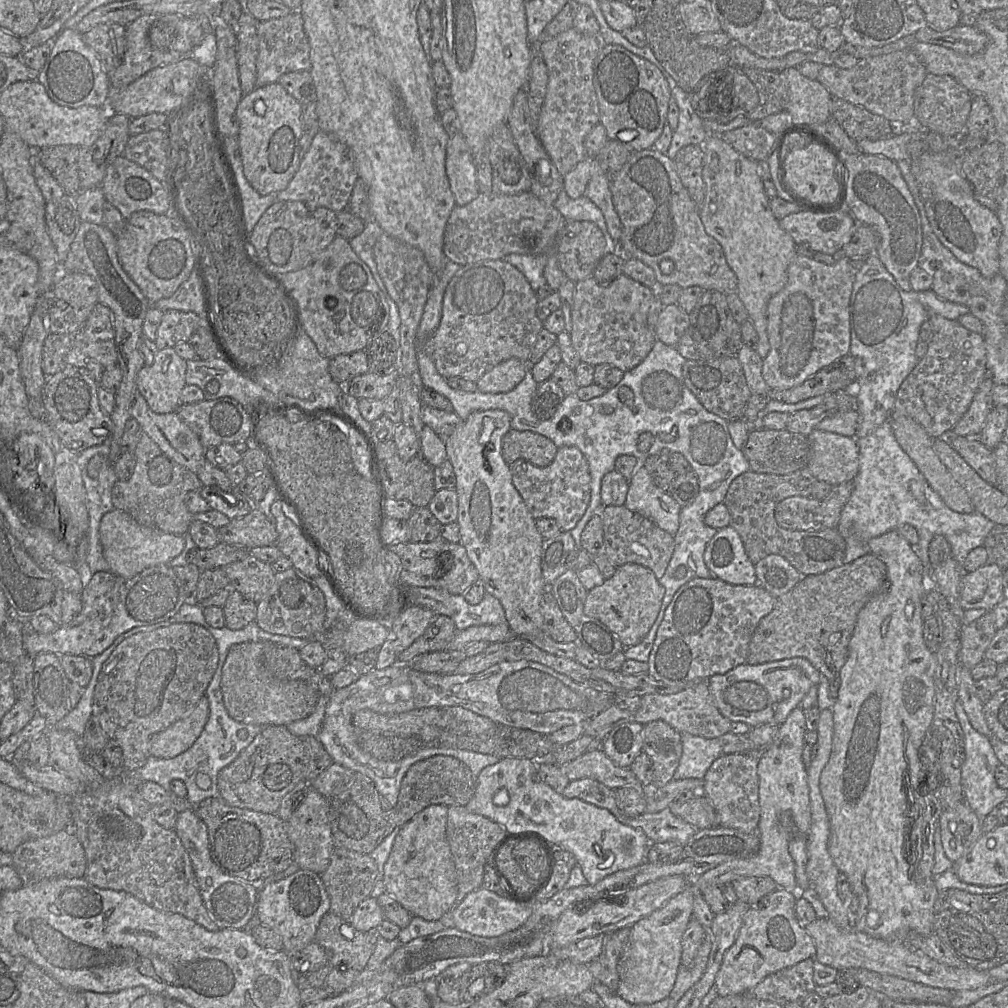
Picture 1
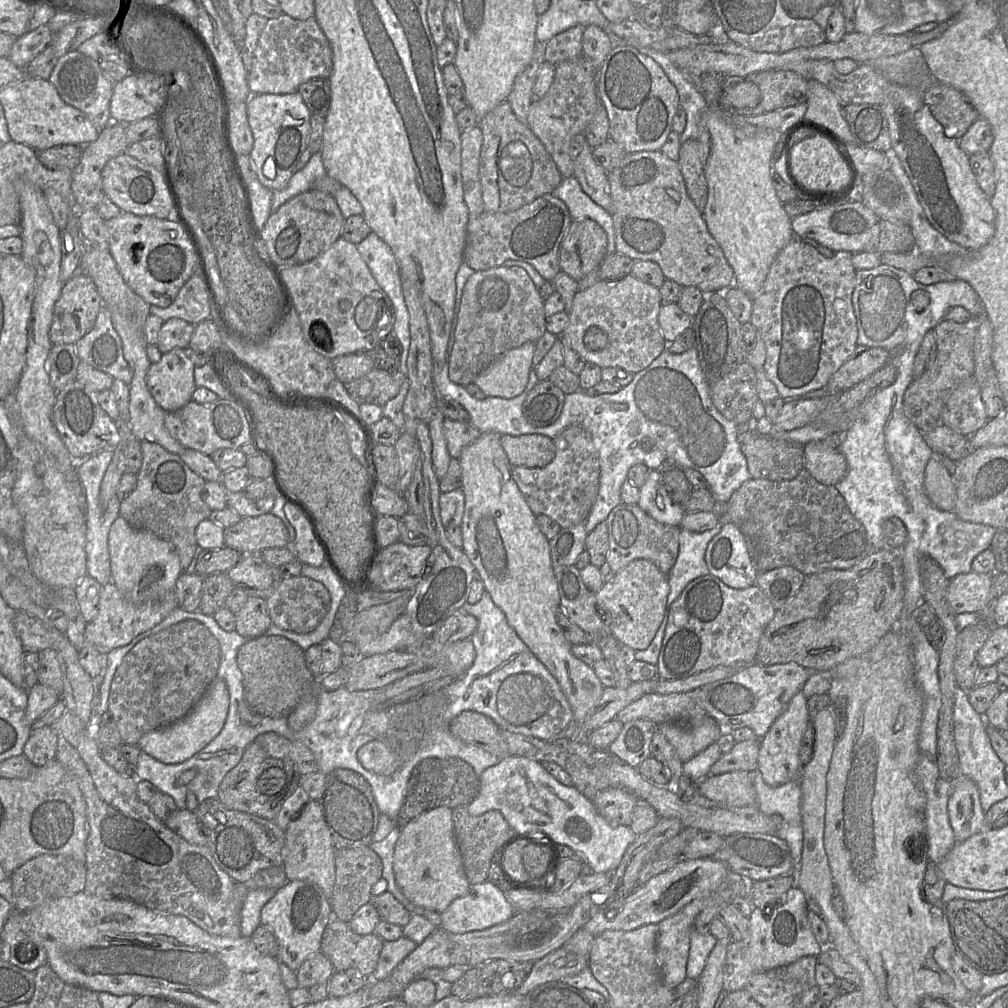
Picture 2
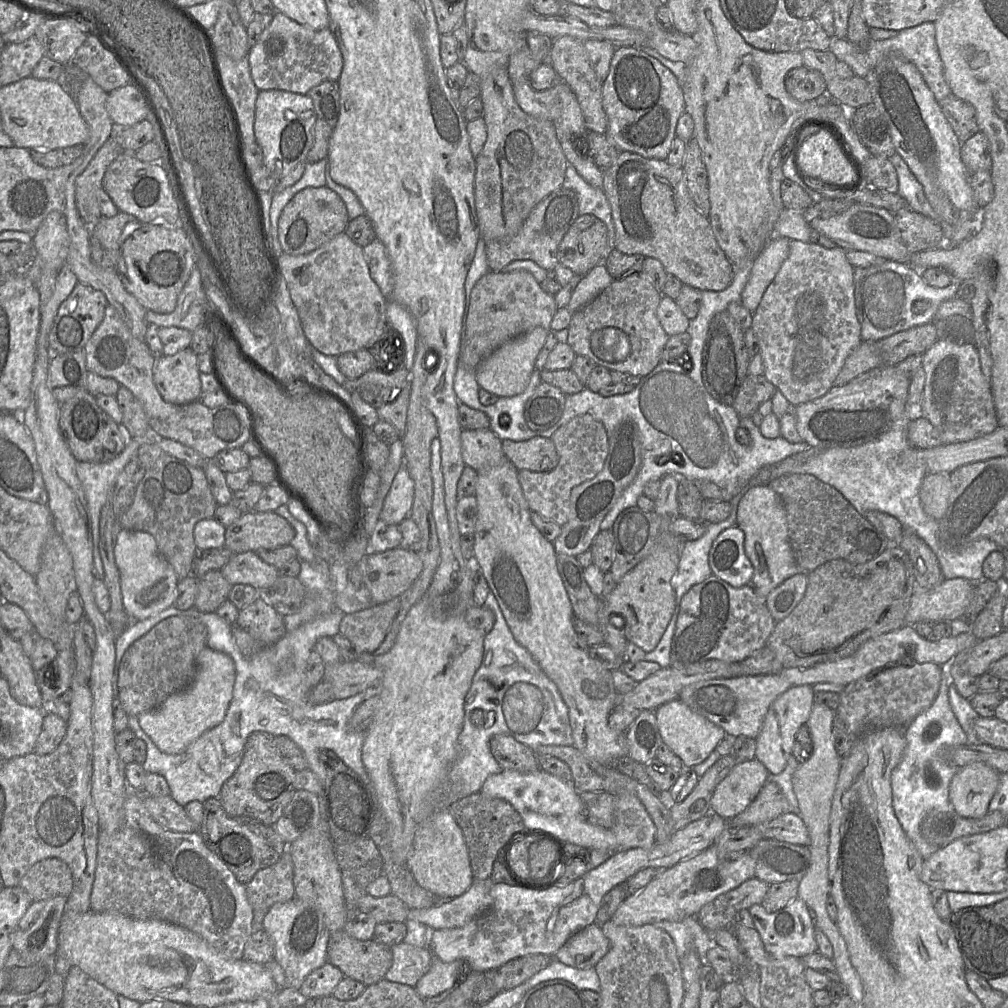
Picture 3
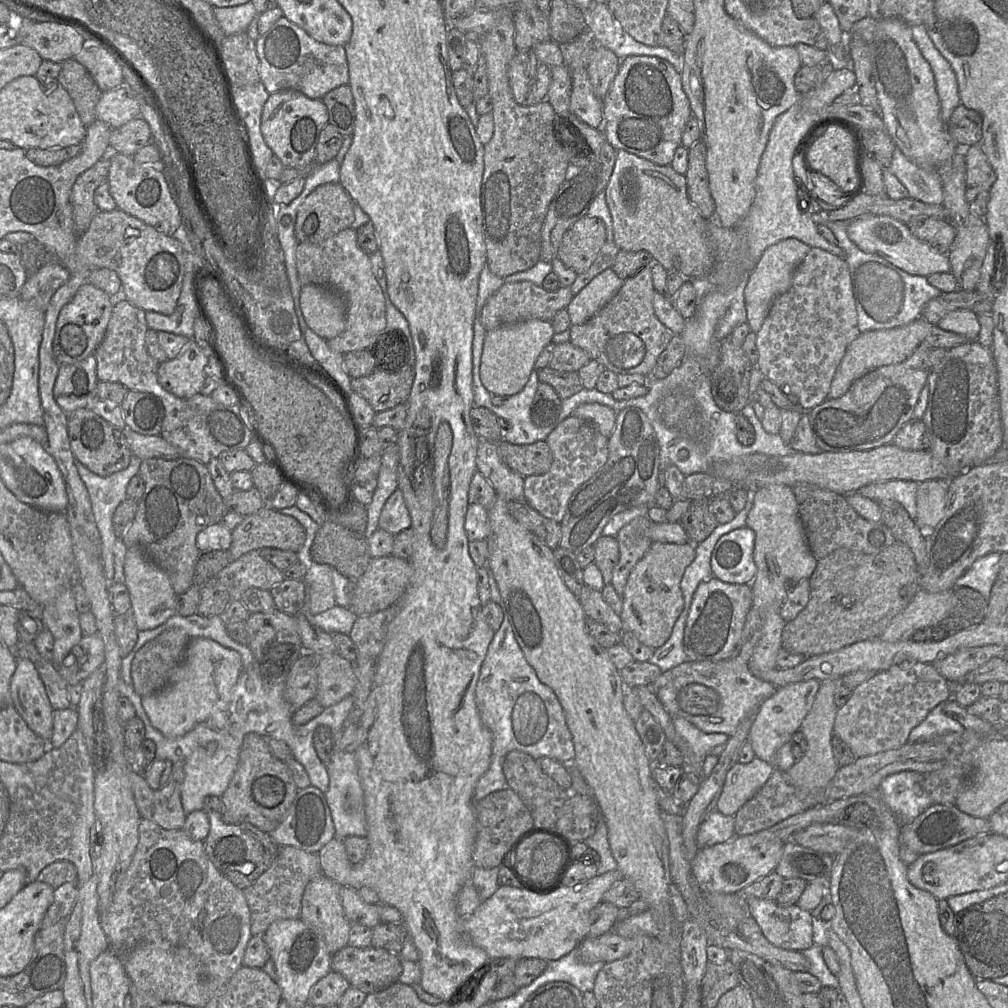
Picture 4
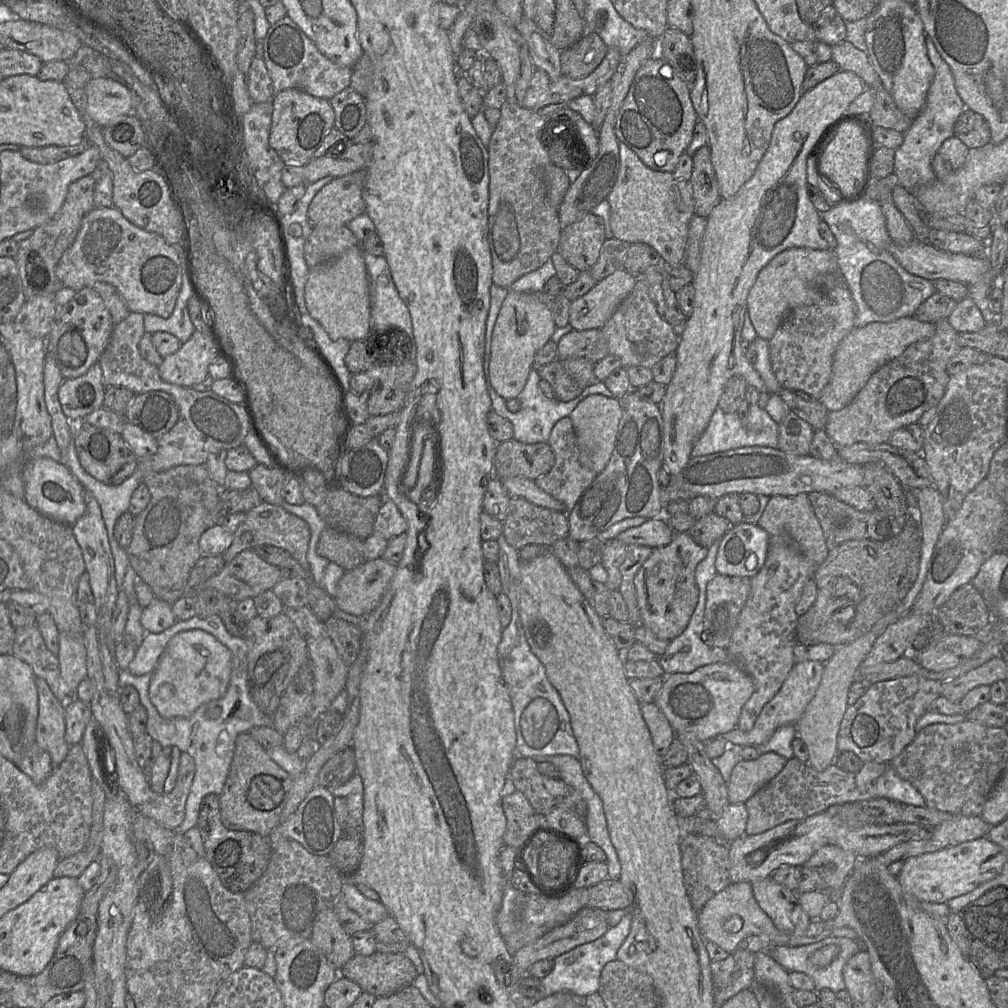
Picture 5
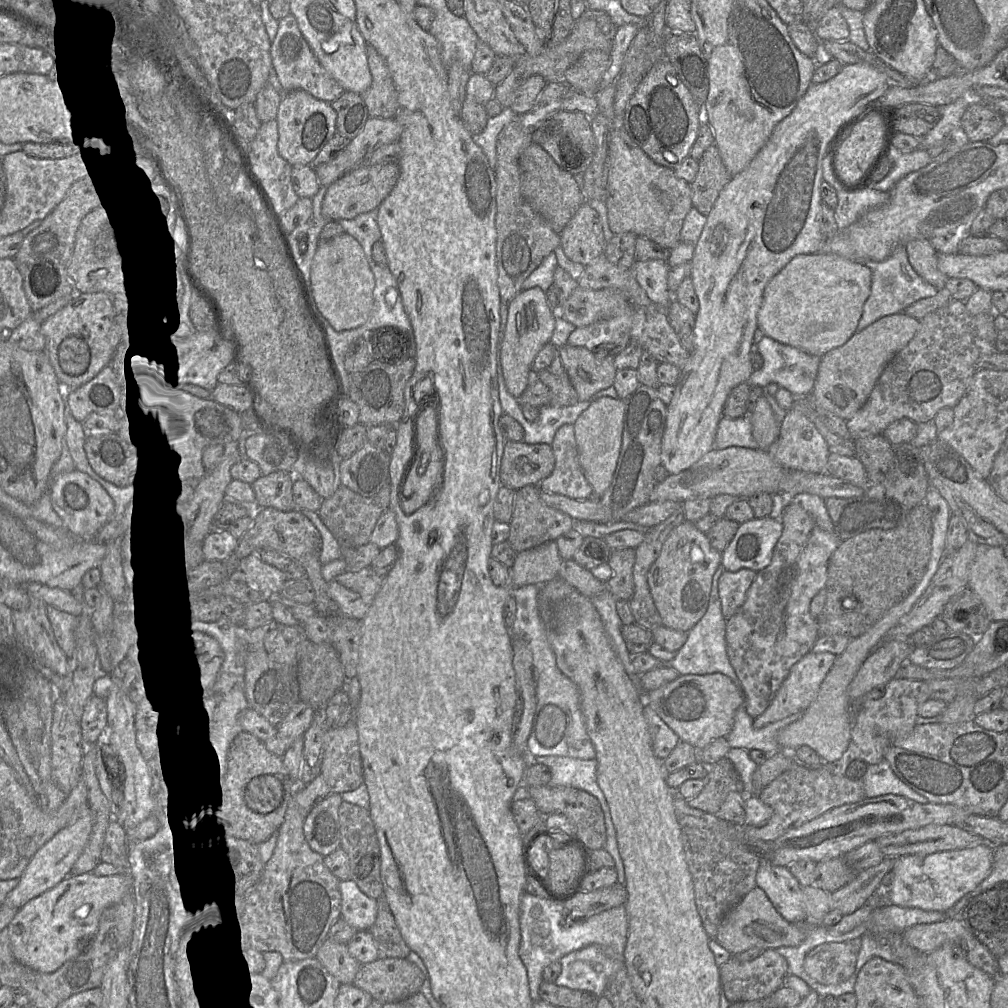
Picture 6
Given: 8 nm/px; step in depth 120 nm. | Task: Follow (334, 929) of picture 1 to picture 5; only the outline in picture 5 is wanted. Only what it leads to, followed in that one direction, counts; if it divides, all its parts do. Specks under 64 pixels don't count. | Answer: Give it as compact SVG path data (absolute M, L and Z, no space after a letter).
M355 953L339 970L339 975L358 984L375 997L388 996L411 985L418 972L403 953Z

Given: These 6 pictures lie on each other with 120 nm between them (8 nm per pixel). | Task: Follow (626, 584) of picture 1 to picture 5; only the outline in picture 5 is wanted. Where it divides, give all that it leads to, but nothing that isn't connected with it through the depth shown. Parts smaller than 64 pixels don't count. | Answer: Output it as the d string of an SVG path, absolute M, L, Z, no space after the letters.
M678 532L669 544L653 549L637 571L634 587L641 625L658 638L672 641L687 628L699 599L695 571L707 553L708 548L698 545L688 532Z

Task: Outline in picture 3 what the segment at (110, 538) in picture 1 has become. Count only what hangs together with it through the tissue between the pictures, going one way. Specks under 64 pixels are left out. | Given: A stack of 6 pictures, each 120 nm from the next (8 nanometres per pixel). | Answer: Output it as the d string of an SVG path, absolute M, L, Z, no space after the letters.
M121 529L114 554L120 574L123 606L132 620L145 620L175 604L179 579L173 567L159 553L156 540L150 533Z

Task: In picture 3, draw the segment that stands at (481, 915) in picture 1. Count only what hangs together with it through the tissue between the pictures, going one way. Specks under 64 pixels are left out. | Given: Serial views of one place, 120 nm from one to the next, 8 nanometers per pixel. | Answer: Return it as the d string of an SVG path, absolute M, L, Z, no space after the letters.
M474 881L470 888L462 895L426 909L409 909L407 920L416 920L431 929L456 928L467 924L475 917L483 914L492 906L489 881Z

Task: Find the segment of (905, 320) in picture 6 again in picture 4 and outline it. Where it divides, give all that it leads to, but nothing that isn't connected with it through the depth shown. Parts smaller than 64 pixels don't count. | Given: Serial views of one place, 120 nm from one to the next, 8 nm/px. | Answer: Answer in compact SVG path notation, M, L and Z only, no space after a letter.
M920 317L902 327L874 330L860 334L847 347L832 380L828 399L836 399L844 395L856 380L873 369L898 364L907 360L915 349L923 343L933 327L934 325Z

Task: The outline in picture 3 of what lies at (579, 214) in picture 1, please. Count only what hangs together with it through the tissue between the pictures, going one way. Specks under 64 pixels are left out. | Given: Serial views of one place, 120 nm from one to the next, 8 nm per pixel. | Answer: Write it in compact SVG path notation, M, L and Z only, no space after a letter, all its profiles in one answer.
M569 165L566 168L562 186L565 189L573 190L578 199L579 215L594 215L600 219L607 227L607 245L612 250L615 249L615 232L612 221L611 208L602 188L595 188L589 185L576 171Z

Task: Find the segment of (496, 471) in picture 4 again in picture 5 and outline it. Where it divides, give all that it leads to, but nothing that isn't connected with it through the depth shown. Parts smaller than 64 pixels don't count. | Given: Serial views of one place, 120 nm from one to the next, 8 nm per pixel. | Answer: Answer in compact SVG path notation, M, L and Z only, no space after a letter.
M511 477L501 479L508 495L523 498L530 503L553 511L566 511L564 505L541 490L534 482L527 478Z

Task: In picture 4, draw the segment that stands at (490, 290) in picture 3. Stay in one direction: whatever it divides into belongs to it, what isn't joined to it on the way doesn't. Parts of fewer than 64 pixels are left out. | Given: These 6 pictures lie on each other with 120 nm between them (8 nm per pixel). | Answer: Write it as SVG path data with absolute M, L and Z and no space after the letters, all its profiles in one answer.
M529 281L504 283L486 300L480 315L480 322L486 331L499 326L529 319L551 321L561 309L565 309L573 298L570 287L560 287L554 292L547 292L541 286Z

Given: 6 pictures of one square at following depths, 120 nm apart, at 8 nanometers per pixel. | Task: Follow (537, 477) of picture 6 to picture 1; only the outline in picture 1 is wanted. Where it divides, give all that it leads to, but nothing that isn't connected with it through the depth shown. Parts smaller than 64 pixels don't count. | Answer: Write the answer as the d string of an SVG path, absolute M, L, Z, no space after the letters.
M510 429L502 439L502 454L510 466L528 462L546 467L554 460L558 447L548 437L529 430Z

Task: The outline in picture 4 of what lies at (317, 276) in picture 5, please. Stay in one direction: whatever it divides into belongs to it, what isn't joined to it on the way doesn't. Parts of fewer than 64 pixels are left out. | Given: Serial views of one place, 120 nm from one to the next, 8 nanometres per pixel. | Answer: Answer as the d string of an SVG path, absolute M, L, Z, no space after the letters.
M314 284L301 286L299 305L307 326L321 338L328 340L343 332L346 307L334 291Z

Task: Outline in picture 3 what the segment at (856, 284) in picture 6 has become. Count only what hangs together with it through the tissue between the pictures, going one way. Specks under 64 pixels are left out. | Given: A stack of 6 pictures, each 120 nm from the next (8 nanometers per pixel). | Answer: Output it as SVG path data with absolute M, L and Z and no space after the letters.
M773 236L755 258L749 278L741 293L741 303L753 313L789 254L790 239Z

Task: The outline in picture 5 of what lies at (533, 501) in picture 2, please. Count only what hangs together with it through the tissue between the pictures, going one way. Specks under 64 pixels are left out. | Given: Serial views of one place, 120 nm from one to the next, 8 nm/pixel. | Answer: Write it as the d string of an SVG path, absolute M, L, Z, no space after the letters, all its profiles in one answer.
M569 417L560 419L552 428L547 444L551 448L555 461L548 473L534 480L535 484L544 492L560 501L566 511L570 511L584 491L591 485L597 474L584 467L580 462L580 450L576 435Z

